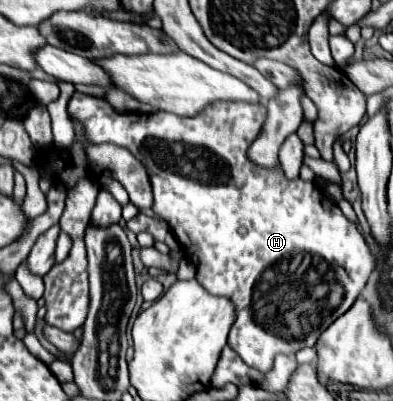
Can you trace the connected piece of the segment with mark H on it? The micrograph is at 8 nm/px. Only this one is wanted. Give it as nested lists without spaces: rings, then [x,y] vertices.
[[[75,91],[69,105],[67,105],[69,117],[77,123],[81,123],[83,127],[83,135],[85,141],[91,145],[101,145],[101,143],[113,143],[119,147],[125,147],[133,153],[133,157],[137,157],[143,167],[147,169],[151,187],[153,187],[153,209],[161,215],[161,219],[165,219],[169,223],[169,227],[173,229],[177,241],[183,247],[183,253],[187,255],[187,259],[195,265],[197,269],[197,281],[211,293],[211,295],[221,295],[233,301],[235,309],[237,309],[237,319],[229,331],[229,347],[233,351],[237,351],[237,355],[243,359],[243,363],[247,363],[249,367],[265,373],[273,367],[273,357],[277,353],[297,353],[303,347],[315,347],[319,335],[335,321],[339,319],[343,313],[349,311],[349,307],[355,303],[355,299],[359,297],[359,293],[363,291],[365,283],[369,281],[369,275],[373,273],[373,269],[377,267],[377,257],[371,253],[369,245],[365,243],[363,235],[357,231],[357,227],[347,221],[347,217],[341,213],[341,209],[323,195],[323,191],[311,183],[311,181],[301,181],[299,177],[295,181],[287,181],[283,177],[283,171],[267,171],[263,167],[257,167],[255,163],[251,163],[247,159],[247,147],[255,141],[255,137],[261,131],[261,125],[265,121],[265,107],[263,105],[251,105],[251,103],[213,103],[213,107],[207,107],[205,111],[201,111],[197,117],[181,117],[175,113],[167,113],[167,111],[157,111],[157,113],[117,113],[115,109],[109,107],[107,101],[103,101],[101,97],[91,97],[85,93]]]

